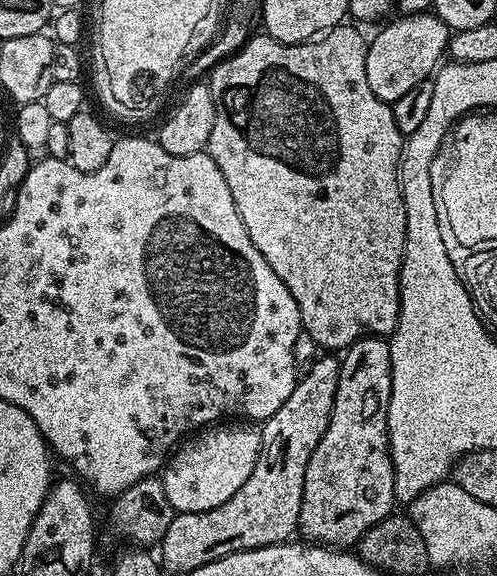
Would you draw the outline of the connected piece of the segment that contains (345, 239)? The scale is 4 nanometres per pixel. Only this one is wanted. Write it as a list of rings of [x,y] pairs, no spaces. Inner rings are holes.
[[[350,23],[340,24],[335,29],[329,29],[328,32],[321,34],[317,39],[304,41],[301,45],[285,45],[268,35],[261,35],[262,37],[255,37],[254,35],[237,52],[231,54],[226,60],[219,62],[208,74],[208,84],[216,107],[216,119],[212,123],[212,135],[208,146],[210,157],[216,163],[216,167],[220,167],[220,172],[224,175],[225,181],[228,182],[228,191],[232,191],[232,203],[236,203],[236,211],[240,211],[240,219],[244,223],[244,231],[248,231],[248,239],[252,239],[252,243],[256,243],[256,251],[260,251],[260,255],[264,255],[268,267],[272,267],[272,271],[276,271],[280,283],[284,283],[284,287],[288,287],[288,291],[292,291],[292,299],[296,299],[296,303],[300,307],[300,319],[305,336],[307,338],[310,336],[316,344],[323,345],[326,348],[323,350],[326,351],[345,351],[348,346],[356,343],[362,337],[386,337],[393,333],[400,315],[400,271],[402,270],[402,260],[406,254],[406,208],[402,198],[402,182],[400,180],[400,166],[404,156],[404,134],[396,127],[393,108],[387,102],[376,99],[372,87],[368,87],[368,71],[366,70],[366,46],[368,41],[365,36],[362,38],[360,30],[353,29],[353,27],[358,28]]]

